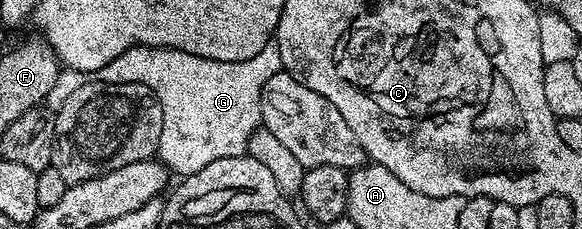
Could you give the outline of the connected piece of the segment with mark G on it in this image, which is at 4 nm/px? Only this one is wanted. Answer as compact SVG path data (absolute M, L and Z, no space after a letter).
M276 41L265 45L263 52L251 56L251 60L242 62L207 60L162 46L133 46L89 75L82 70L62 69L51 92L47 92L44 105L57 111L75 88L83 88L89 81L143 84L151 88L163 108L163 132L159 132L156 157L174 175L184 176L215 164L215 160L246 157L251 136L262 125L260 100L264 85L281 71Z

